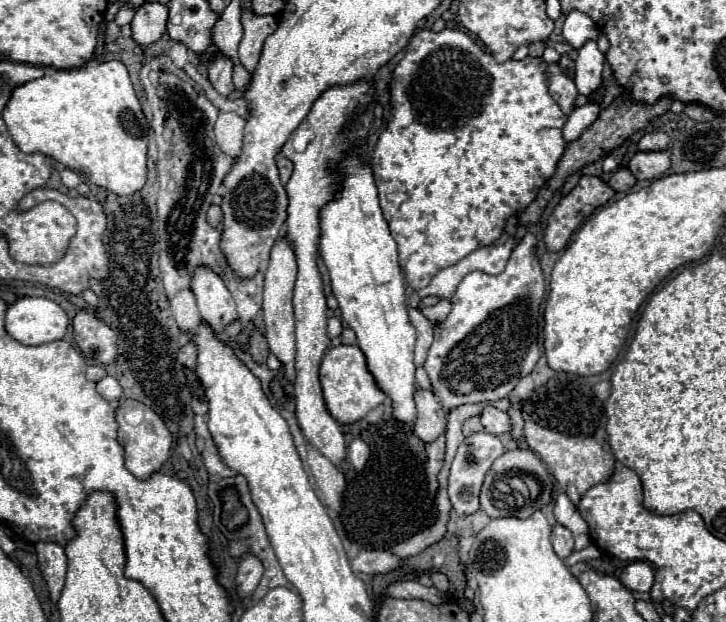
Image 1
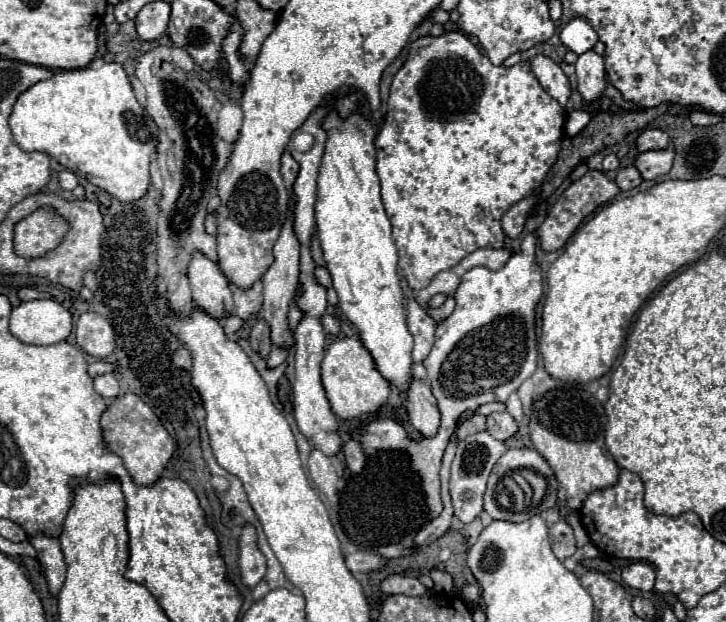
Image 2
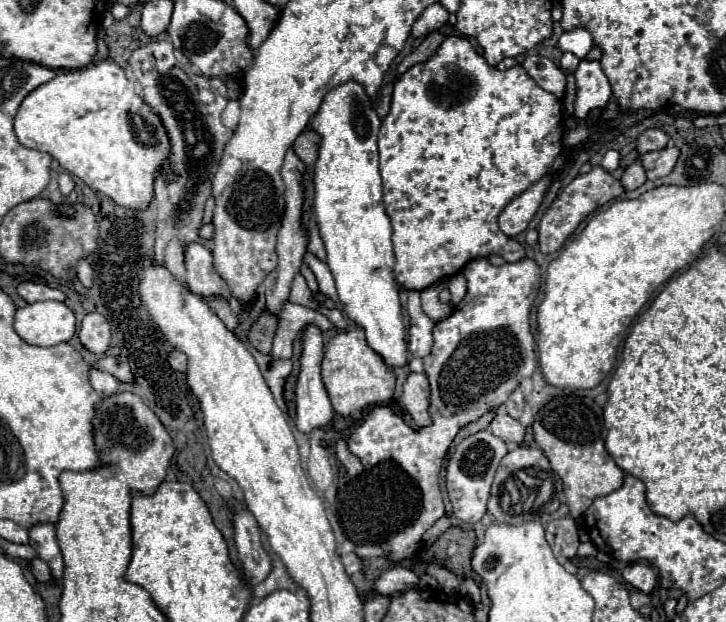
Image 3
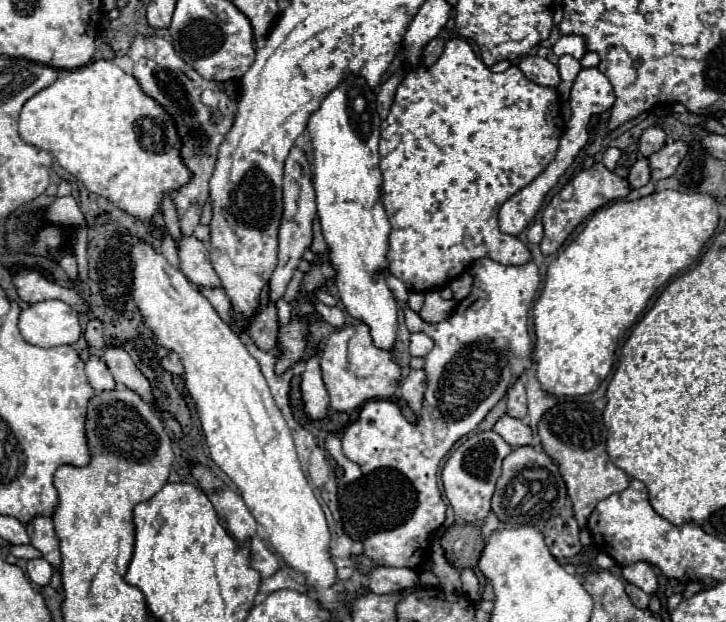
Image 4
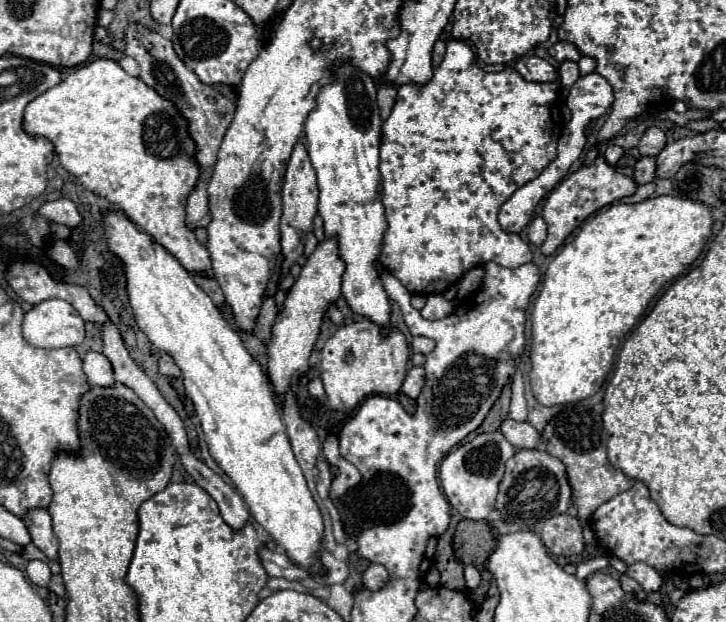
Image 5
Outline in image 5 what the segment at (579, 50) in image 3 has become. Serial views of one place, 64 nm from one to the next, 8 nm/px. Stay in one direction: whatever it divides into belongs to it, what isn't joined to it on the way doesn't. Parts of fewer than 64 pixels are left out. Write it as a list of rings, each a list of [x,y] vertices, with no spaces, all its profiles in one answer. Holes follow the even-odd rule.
[[[556,42],[556,44],[548,50],[548,54],[550,54],[552,58],[556,58],[560,64],[566,62],[566,60],[570,60],[570,62],[578,62],[578,60],[580,60],[578,50],[576,50],[574,44],[570,44],[570,42]]]

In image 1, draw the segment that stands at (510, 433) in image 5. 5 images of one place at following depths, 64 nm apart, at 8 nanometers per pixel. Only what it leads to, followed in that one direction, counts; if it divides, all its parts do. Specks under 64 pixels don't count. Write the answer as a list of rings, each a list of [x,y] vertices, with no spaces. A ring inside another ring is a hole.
[[[486,406],[484,412],[480,414],[480,420],[482,420],[482,426],[486,432],[494,434],[494,436],[500,436],[500,434],[506,434],[512,430],[512,422],[510,422],[510,416],[502,410],[496,410],[492,406]]]

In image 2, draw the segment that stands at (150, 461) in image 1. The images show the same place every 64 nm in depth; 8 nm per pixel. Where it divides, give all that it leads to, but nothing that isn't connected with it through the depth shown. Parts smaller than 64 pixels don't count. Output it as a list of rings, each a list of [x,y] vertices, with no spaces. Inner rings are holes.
[[[122,394],[112,404],[108,404],[100,426],[108,450],[122,458],[122,464],[136,486],[152,486],[160,480],[168,460],[174,454],[176,444],[148,404],[142,404],[142,400],[134,394]]]

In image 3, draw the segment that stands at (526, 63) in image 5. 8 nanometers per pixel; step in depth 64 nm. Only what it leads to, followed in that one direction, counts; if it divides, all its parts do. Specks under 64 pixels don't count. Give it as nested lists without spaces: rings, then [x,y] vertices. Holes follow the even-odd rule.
[[[526,56],[526,60],[522,62],[526,74],[544,90],[556,94],[558,98],[564,96],[564,88],[566,88],[566,76],[564,72],[548,58],[544,56]]]

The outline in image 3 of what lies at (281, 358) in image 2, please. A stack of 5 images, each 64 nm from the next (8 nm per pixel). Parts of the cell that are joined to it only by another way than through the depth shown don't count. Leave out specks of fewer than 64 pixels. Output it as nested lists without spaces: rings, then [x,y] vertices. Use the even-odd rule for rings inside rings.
[[[286,302],[280,310],[280,316],[278,316],[278,332],[274,336],[272,356],[274,358],[292,358],[294,338],[308,324],[314,324],[320,330],[332,328],[330,320],[324,314],[320,314],[318,310],[310,310],[310,308],[300,306],[300,304]]]

